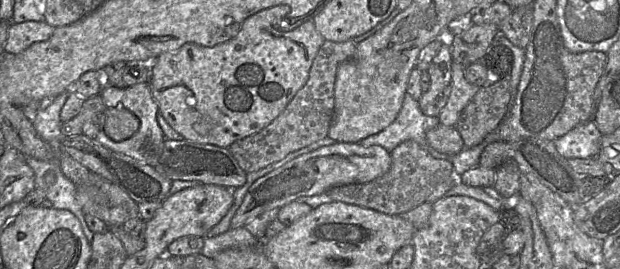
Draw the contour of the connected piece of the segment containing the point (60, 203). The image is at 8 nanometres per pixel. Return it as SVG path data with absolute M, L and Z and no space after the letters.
M26 156L26 162L34 172L35 188L45 193L54 209L68 210L79 220L84 235L91 245L94 233L89 229L84 213L75 197L75 185L61 172L57 157L48 161Z

